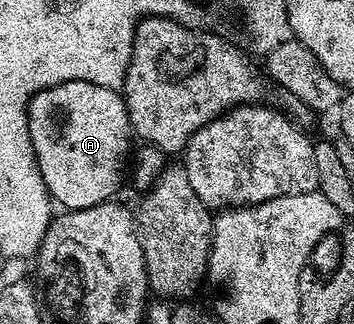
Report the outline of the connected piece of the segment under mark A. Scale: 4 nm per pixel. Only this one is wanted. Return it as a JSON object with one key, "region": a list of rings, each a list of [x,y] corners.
{"region":[[[81,80],[62,82],[53,88],[43,88],[41,92],[34,93],[31,102],[28,104],[28,129],[30,130],[32,145],[36,147],[38,159],[44,170],[44,181],[48,187],[48,194],[59,207],[61,204],[61,209],[71,210],[74,208],[89,208],[90,206],[109,203],[109,201],[115,197],[112,195],[119,190],[120,179],[122,179],[123,176],[125,179],[126,176],[126,164],[124,168],[124,159],[128,156],[128,136],[130,137],[128,111],[124,105],[123,95],[121,95],[117,89],[98,86],[94,82],[82,82]]]}

